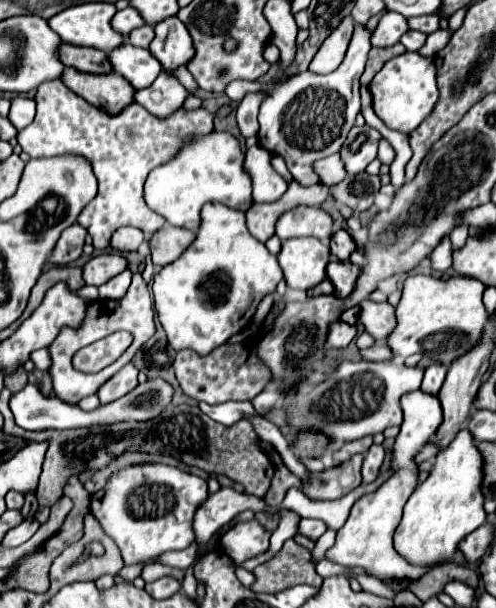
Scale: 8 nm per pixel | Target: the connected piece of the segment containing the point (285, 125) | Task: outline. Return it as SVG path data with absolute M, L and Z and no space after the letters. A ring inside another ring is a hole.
M355 26L349 50L341 66L331 74L313 74L311 70L297 72L281 82L245 82L233 80L225 94L239 102L251 92L265 92L259 110L261 130L257 134L261 146L269 152L275 152L285 158L287 170L295 180L305 186L317 184L317 176L313 176L311 164L317 158L325 158L335 154L345 142L351 126L355 124L355 116L361 110L359 102L359 76L363 74L369 52L369 32L365 26Z

